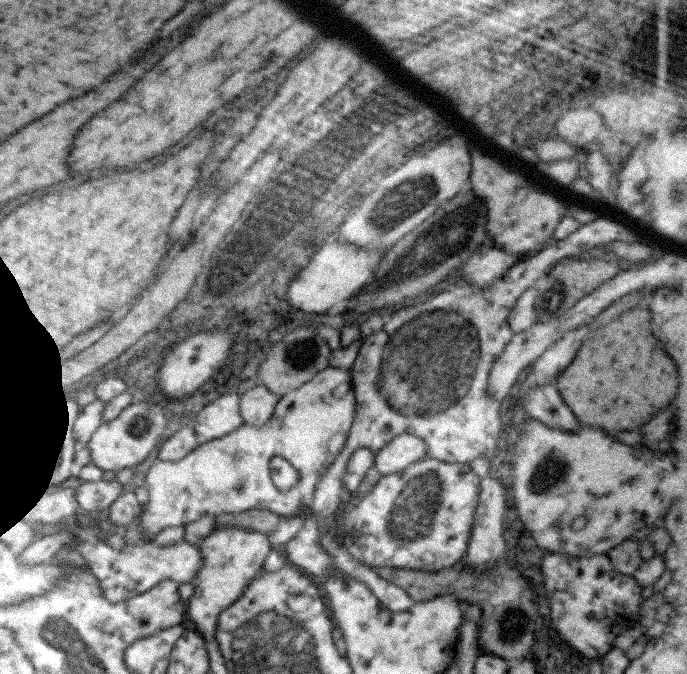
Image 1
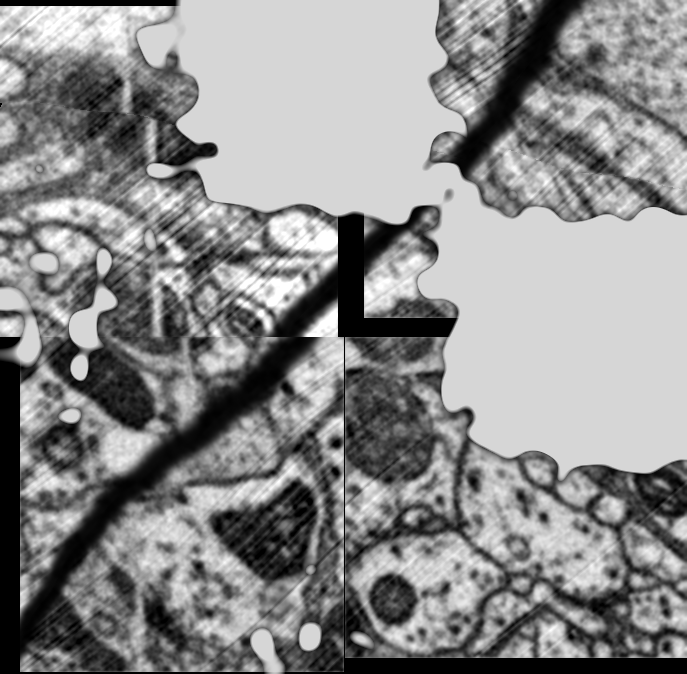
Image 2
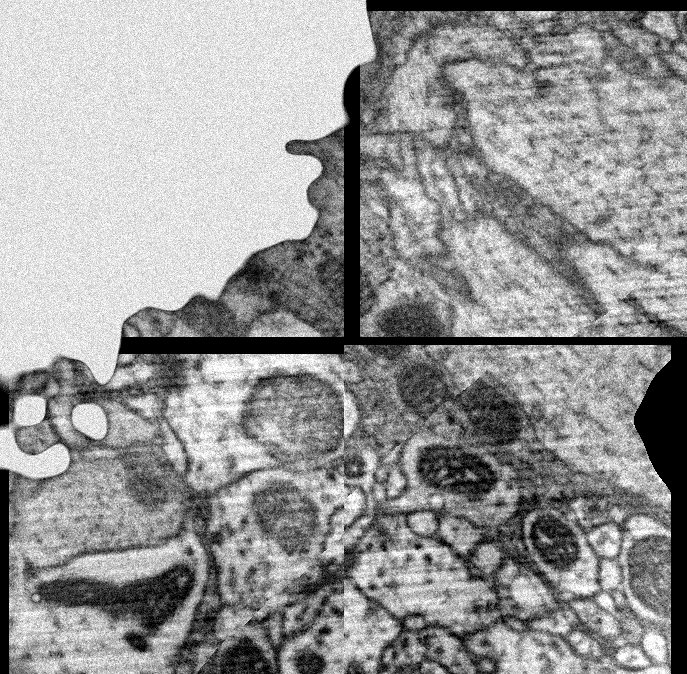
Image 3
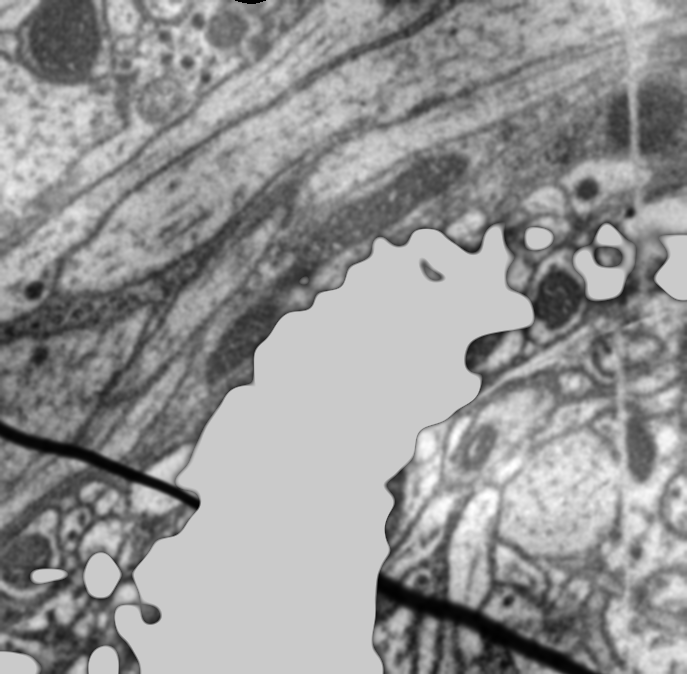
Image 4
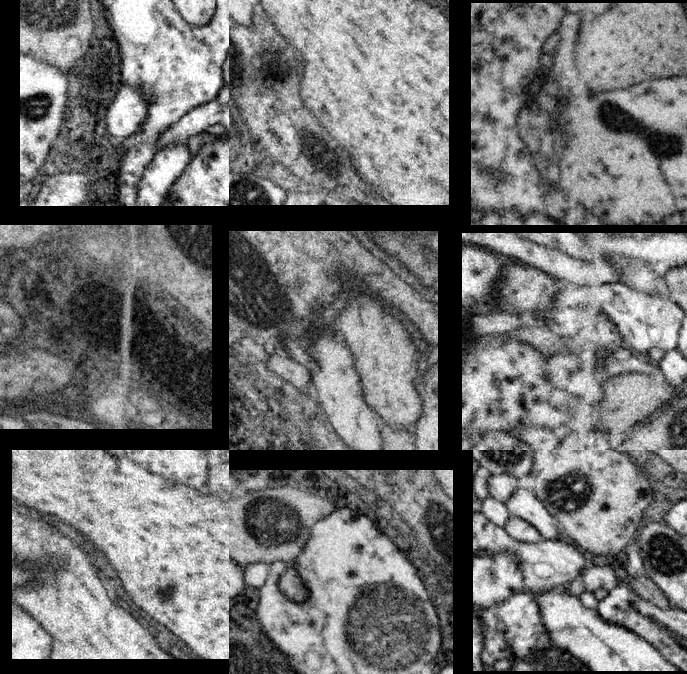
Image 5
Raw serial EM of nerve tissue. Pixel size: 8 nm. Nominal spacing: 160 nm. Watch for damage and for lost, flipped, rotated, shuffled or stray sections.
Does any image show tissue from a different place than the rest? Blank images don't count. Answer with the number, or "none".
none

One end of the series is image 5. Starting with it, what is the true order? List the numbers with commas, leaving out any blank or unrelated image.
5, 3, 2, 1, 4

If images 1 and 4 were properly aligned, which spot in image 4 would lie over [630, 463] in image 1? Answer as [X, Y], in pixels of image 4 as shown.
[572, 593]

